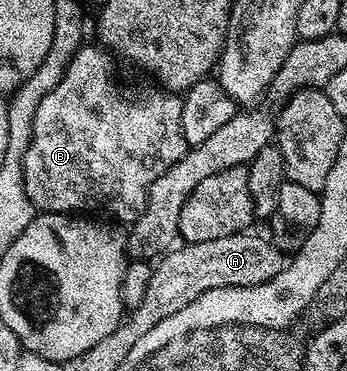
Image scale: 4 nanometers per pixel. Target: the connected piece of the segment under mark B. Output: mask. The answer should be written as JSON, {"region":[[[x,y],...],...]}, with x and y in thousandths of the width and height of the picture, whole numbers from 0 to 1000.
{"region":[[[282,119],[231,124],[228,137],[210,151],[210,162],[199,162],[176,216],[127,259],[118,280],[107,286],[107,302],[95,318],[95,367],[66,423],[72,518],[104,569],[141,577],[213,580],[219,571],[262,571],[251,566],[300,566],[303,574],[323,577],[326,585],[366,598],[363,604],[386,604],[406,582],[406,571],[418,571],[418,550],[424,547],[429,507],[441,496],[441,485],[452,485],[452,474],[464,474],[464,464],[487,464],[487,453],[499,453],[499,442],[510,442],[510,431],[522,431],[522,420],[539,415],[545,396],[533,367],[522,356],[524,261],[513,251],[473,243],[447,226],[401,232],[392,243],[378,232],[352,232],[331,213],[331,175],[337,175],[337,167],[317,135],[303,135]]]}

